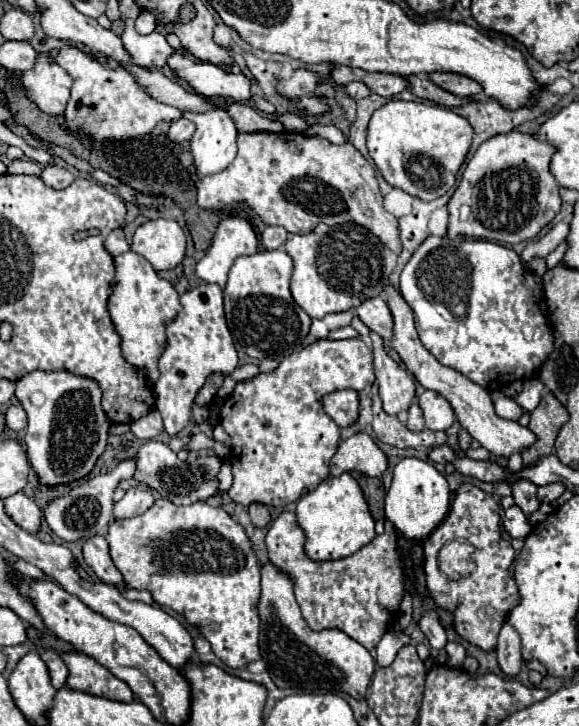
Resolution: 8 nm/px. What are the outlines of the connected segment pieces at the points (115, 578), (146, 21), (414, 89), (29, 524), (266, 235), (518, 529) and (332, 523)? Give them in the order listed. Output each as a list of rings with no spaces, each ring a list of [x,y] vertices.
[[[92,536],[84,540],[84,562],[96,572],[100,580],[112,586],[124,586],[122,574],[116,570],[108,554],[108,542],[104,536]]]
[[[140,12],[136,18],[136,32],[140,34],[150,34],[156,28],[154,24],[154,16],[150,12]]]
[[[408,76],[406,80],[408,80],[408,90],[414,96],[418,96],[422,100],[430,100],[430,102],[440,104],[440,106],[460,106],[460,104],[464,104],[468,100],[468,98],[458,98],[458,96],[438,88],[426,76],[422,76],[422,78],[420,76]]]
[[[22,492],[14,494],[14,496],[8,496],[4,500],[4,508],[6,508],[6,514],[20,526],[24,528],[26,532],[30,534],[36,534],[40,532],[40,522],[42,522],[42,512],[40,508]]]
[[[266,226],[266,230],[260,234],[260,238],[262,238],[262,244],[266,250],[276,250],[276,248],[284,246],[288,232],[282,226]]]
[[[512,506],[512,508],[506,510],[504,520],[502,520],[502,526],[510,534],[510,538],[516,538],[516,540],[526,538],[530,534],[530,530],[532,530],[528,518],[524,516],[524,512],[518,506]]]
[[[350,474],[338,478],[328,476],[316,486],[316,490],[304,494],[296,506],[296,518],[306,534],[306,554],[312,560],[338,560],[352,556],[376,536],[374,518],[364,500],[362,488]]]

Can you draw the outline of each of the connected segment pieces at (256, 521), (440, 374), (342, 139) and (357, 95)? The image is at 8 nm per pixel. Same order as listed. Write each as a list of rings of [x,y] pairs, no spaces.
[[[252,504],[250,506],[250,518],[252,518],[252,524],[256,528],[266,528],[266,524],[270,522],[270,512],[264,504]]]
[[[386,284],[386,296],[388,296],[388,308],[392,312],[392,318],[394,318],[394,336],[392,340],[388,342],[390,348],[394,348],[404,366],[414,374],[414,378],[426,388],[426,390],[434,390],[438,394],[442,394],[450,406],[454,408],[456,412],[456,418],[458,422],[470,432],[470,436],[474,440],[478,440],[490,454],[494,456],[504,456],[508,458],[512,452],[522,452],[524,448],[528,448],[536,438],[534,434],[520,426],[518,422],[512,422],[512,420],[502,420],[496,416],[494,412],[494,406],[492,406],[492,400],[490,400],[490,394],[474,384],[472,380],[466,380],[466,376],[462,376],[460,372],[454,372],[452,368],[446,368],[442,364],[438,364],[438,360],[422,346],[420,338],[418,338],[418,332],[416,332],[416,326],[414,326],[414,314],[412,314],[412,308],[408,306],[408,302],[402,298],[402,294],[398,292],[398,288],[394,288],[392,284]]]
[[[310,124],[304,132],[304,136],[318,136],[318,138],[326,138],[332,144],[346,144],[346,136],[336,128],[336,126],[324,126],[324,124]]]
[[[350,82],[348,86],[346,86],[346,90],[348,90],[348,94],[354,98],[354,100],[360,100],[360,98],[366,98],[368,94],[370,94],[370,88],[366,86],[366,84],[362,84],[362,82]]]

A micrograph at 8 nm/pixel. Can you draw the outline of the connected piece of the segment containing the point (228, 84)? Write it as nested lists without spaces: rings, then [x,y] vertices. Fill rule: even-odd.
[[[174,52],[168,60],[168,66],[184,78],[194,92],[206,96],[206,98],[230,98],[236,102],[250,100],[250,86],[252,82],[244,74],[226,72],[214,64],[202,64],[200,60],[194,60],[190,54]]]

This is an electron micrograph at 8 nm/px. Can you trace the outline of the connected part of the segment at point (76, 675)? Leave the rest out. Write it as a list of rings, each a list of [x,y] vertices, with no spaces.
[[[80,652],[62,654],[62,658],[66,660],[66,666],[70,670],[68,680],[66,680],[68,688],[94,694],[94,696],[104,696],[118,702],[134,700],[128,684],[116,678],[108,668],[98,664],[94,658]]]

